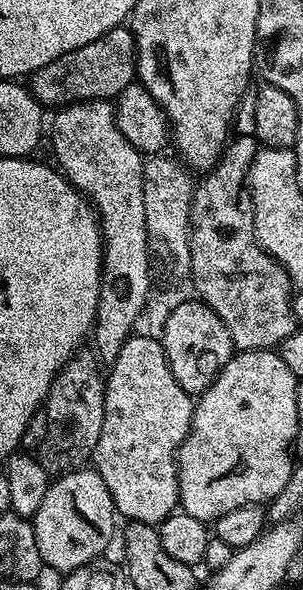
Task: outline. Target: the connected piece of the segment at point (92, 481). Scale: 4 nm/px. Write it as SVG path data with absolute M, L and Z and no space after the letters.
M85 466L57 475L49 483L38 514L30 519L34 538L38 538L38 554L42 554L42 562L67 574L107 553L104 551L116 532L118 513L110 490L106 490L106 482L102 482L95 467Z

